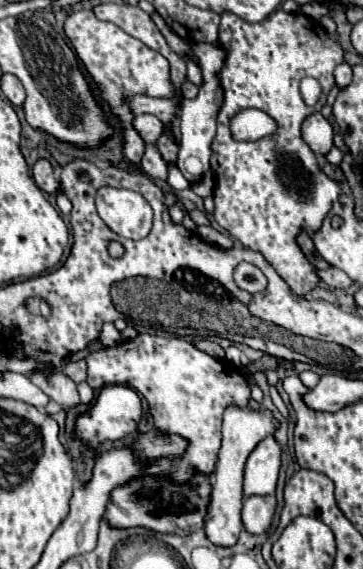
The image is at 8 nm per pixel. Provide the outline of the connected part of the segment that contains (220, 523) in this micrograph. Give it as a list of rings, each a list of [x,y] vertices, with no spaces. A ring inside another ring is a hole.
[[[227,406],[223,414],[223,444],[217,456],[217,468],[213,472],[213,494],[211,494],[211,510],[209,520],[205,522],[205,536],[221,548],[231,548],[237,544],[241,524],[241,506],[243,506],[243,466],[253,448],[265,438],[271,436],[279,428],[279,422],[265,408],[251,410],[239,406]]]

